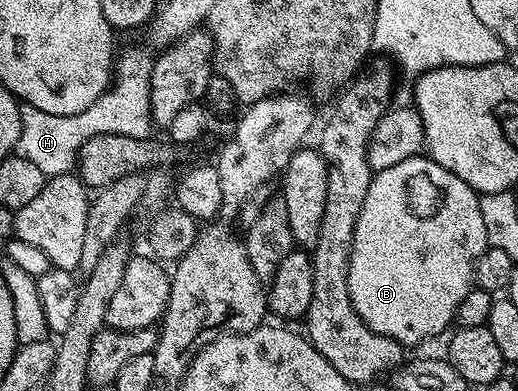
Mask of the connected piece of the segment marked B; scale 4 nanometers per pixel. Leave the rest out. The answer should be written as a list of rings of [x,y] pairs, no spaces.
[[[426,154],[405,158],[405,162],[372,175],[365,206],[357,218],[349,262],[349,298],[369,330],[410,346],[452,327],[461,298],[473,286],[475,259],[489,246],[479,198],[480,193]]]

